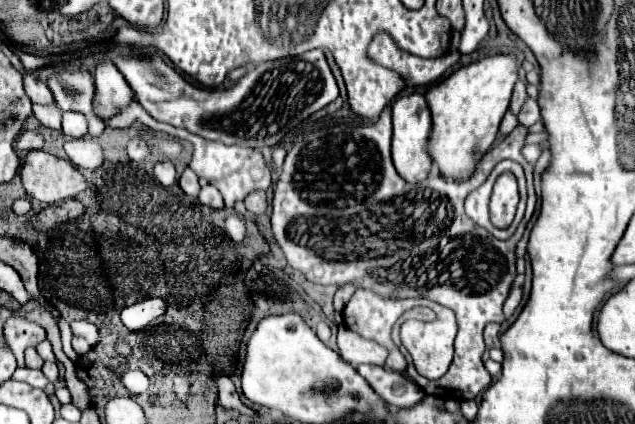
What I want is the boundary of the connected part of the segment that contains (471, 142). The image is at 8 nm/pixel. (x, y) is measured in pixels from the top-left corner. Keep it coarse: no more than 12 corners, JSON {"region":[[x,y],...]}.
{"region":[[487,56],[427,90],[427,152],[467,180],[493,146],[521,62]]}

